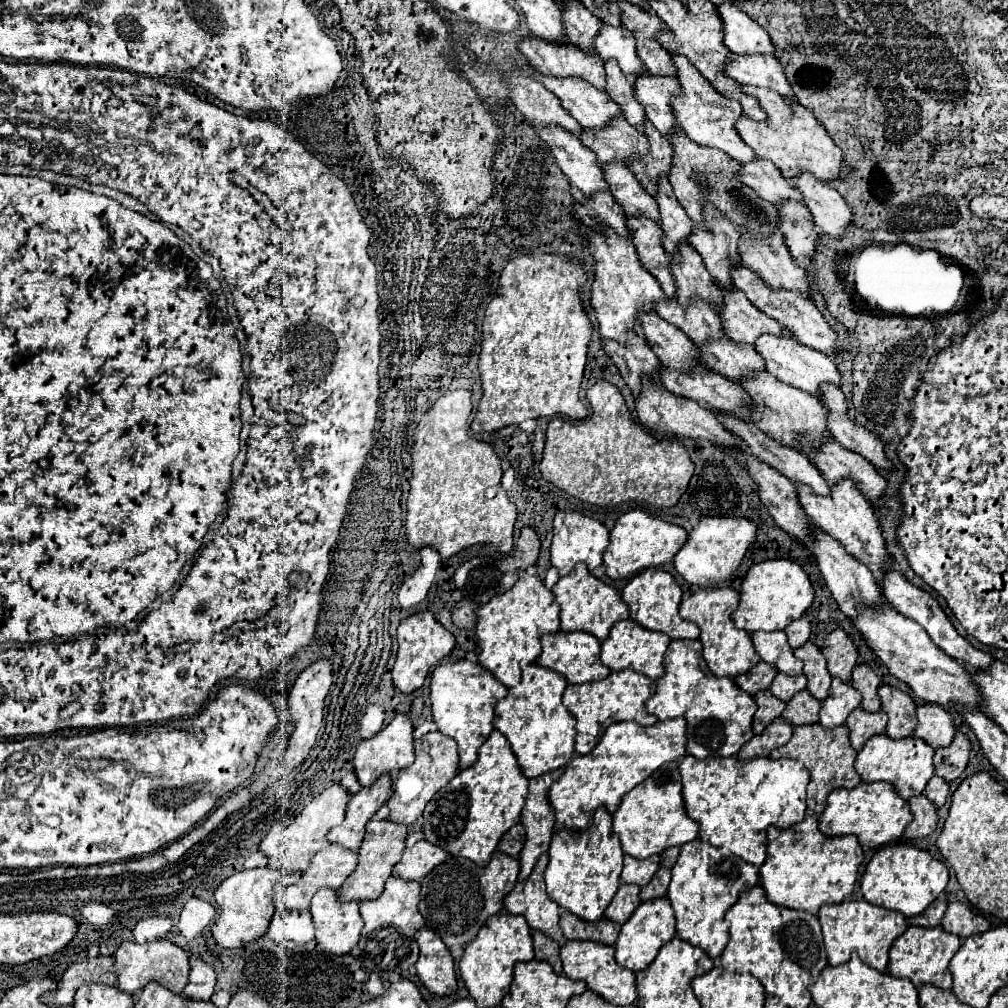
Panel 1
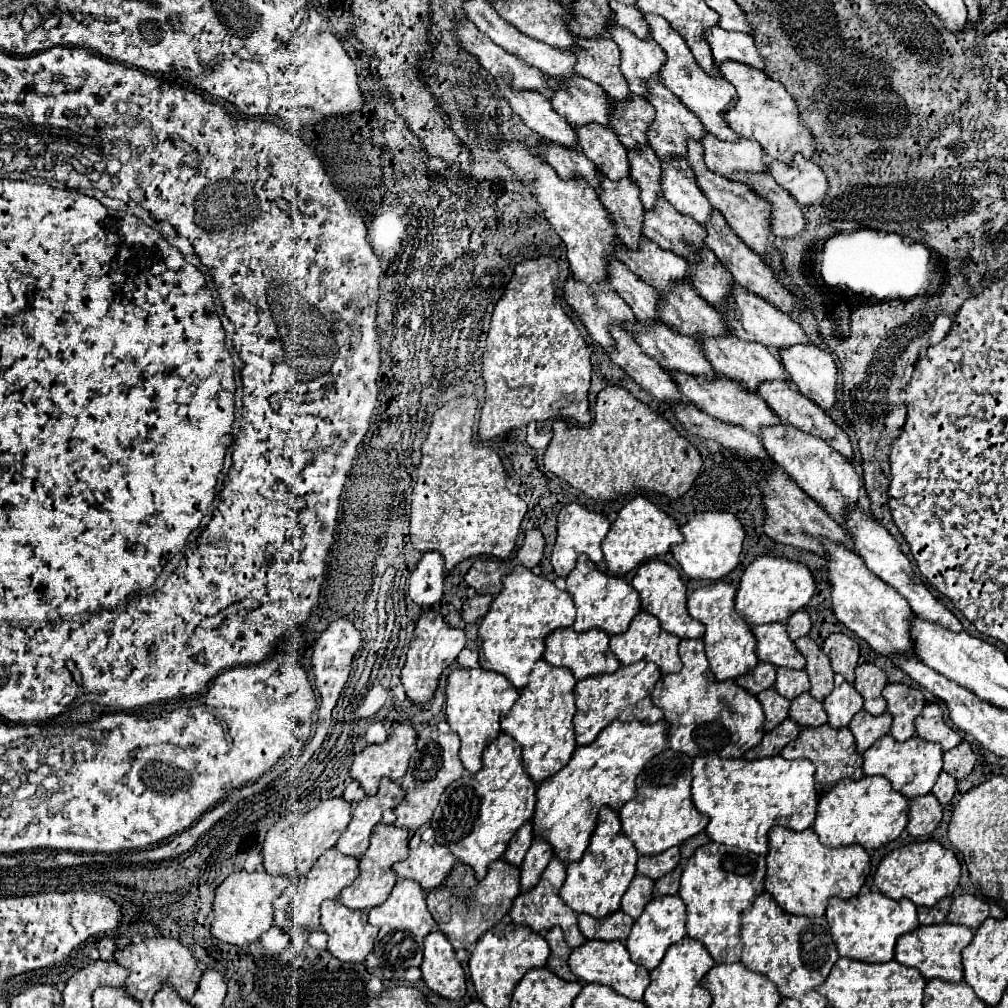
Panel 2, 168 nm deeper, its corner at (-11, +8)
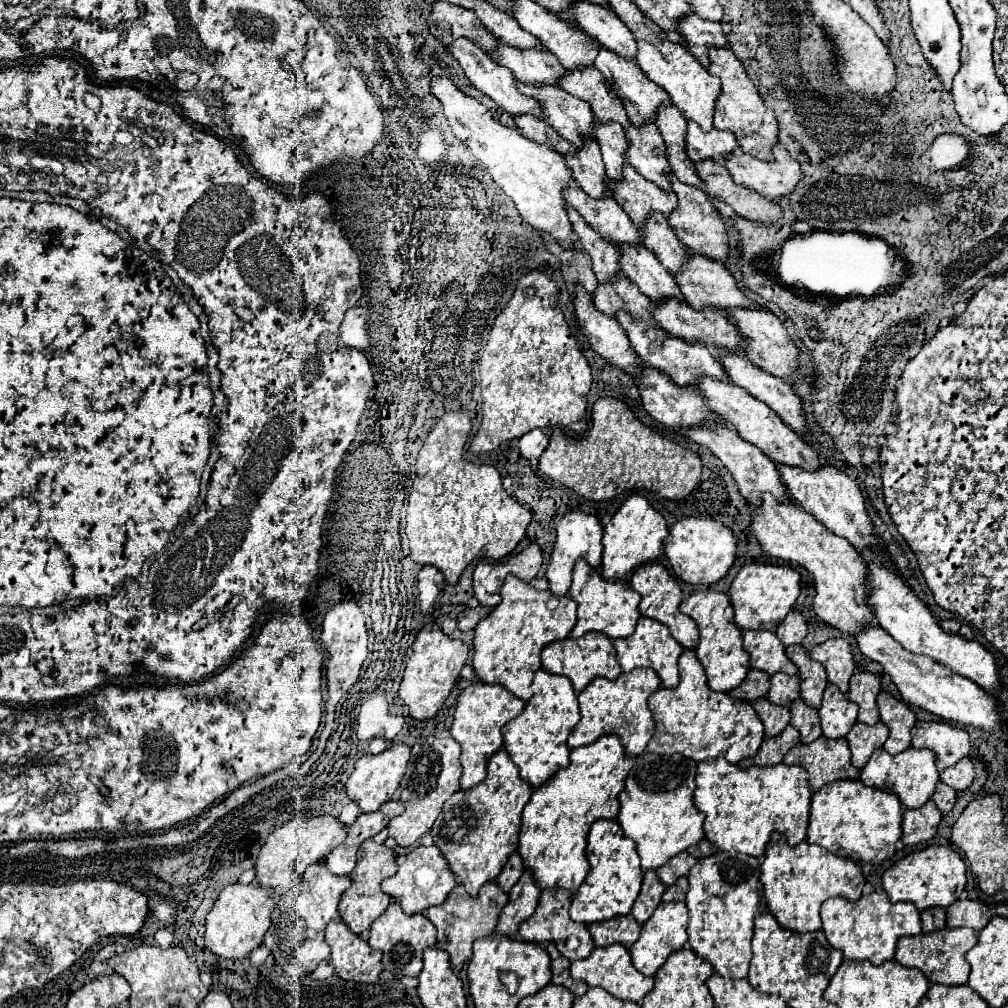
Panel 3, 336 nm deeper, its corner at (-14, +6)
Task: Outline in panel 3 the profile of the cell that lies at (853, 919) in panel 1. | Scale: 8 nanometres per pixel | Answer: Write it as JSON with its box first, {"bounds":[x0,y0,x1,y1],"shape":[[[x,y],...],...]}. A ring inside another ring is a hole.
{"bounds":[821,893,921,965],"shape":[[[887,893],[863,895],[857,901],[847,901],[843,897],[827,899],[821,905],[821,919],[827,941],[835,949],[841,949],[845,959],[871,961],[873,965],[891,961],[895,955],[895,945],[901,937],[921,933],[917,907],[911,903],[891,903]]]}

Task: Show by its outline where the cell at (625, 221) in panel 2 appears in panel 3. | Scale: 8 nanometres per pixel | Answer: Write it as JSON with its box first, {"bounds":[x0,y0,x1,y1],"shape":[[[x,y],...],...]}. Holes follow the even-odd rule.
{"bounds":[563,137,611,199],"shape":[[[587,137],[587,141],[583,141],[583,149],[577,149],[575,155],[565,153],[563,159],[567,161],[567,167],[573,173],[573,179],[579,183],[579,187],[587,195],[591,195],[595,199],[611,195],[611,191],[605,185],[607,173],[603,167],[599,145],[591,137]]]}

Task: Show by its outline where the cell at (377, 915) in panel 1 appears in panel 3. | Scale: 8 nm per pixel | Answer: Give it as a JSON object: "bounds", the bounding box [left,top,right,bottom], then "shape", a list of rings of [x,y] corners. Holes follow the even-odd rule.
{"bounds":[369,903,435,977],"shape":[[[391,903],[387,911],[373,921],[369,929],[369,945],[371,949],[383,951],[383,965],[387,971],[397,977],[417,977],[423,969],[423,951],[435,945],[435,927],[425,915],[405,915],[403,909],[399,909],[399,903]]]}

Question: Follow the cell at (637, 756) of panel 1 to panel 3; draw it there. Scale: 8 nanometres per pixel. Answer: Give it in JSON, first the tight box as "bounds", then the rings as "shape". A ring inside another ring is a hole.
{"bounds":[519,737,635,895],"shape":[[[599,737],[587,747],[577,747],[569,755],[569,765],[557,771],[547,783],[533,789],[529,803],[521,815],[519,847],[527,871],[531,871],[539,889],[563,887],[571,895],[589,873],[585,857],[587,833],[597,819],[615,819],[619,813],[617,795],[623,791],[625,777],[635,765],[635,757],[627,757],[619,737]]]}

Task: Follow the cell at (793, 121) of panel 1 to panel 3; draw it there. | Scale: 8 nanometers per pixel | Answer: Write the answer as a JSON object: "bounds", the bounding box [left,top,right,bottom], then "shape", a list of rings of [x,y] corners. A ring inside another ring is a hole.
{"bounds":[707,49,777,161],"shape":[[[711,49],[709,61],[711,63],[707,71],[721,79],[721,93],[719,101],[715,103],[715,117],[713,117],[715,129],[729,129],[735,135],[739,149],[743,153],[749,153],[763,161],[771,159],[771,147],[777,143],[777,121],[773,111],[765,107],[763,99],[757,93],[757,87],[751,83],[751,79],[745,73],[745,67],[731,53],[731,49]]]}

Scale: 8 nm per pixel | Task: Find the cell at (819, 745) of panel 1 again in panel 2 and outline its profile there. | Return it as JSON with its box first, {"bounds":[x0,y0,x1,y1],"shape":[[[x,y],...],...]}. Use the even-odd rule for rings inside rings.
{"bounds":[780,723,864,795],"shape":[[[824,723],[820,727],[806,727],[800,731],[800,735],[792,743],[788,743],[780,751],[780,755],[784,759],[810,759],[816,765],[816,791],[818,791],[818,795],[828,793],[842,779],[864,777],[862,755],[856,751],[856,741],[854,741],[854,735],[848,727],[834,729],[834,727],[828,727],[828,723]]]}

